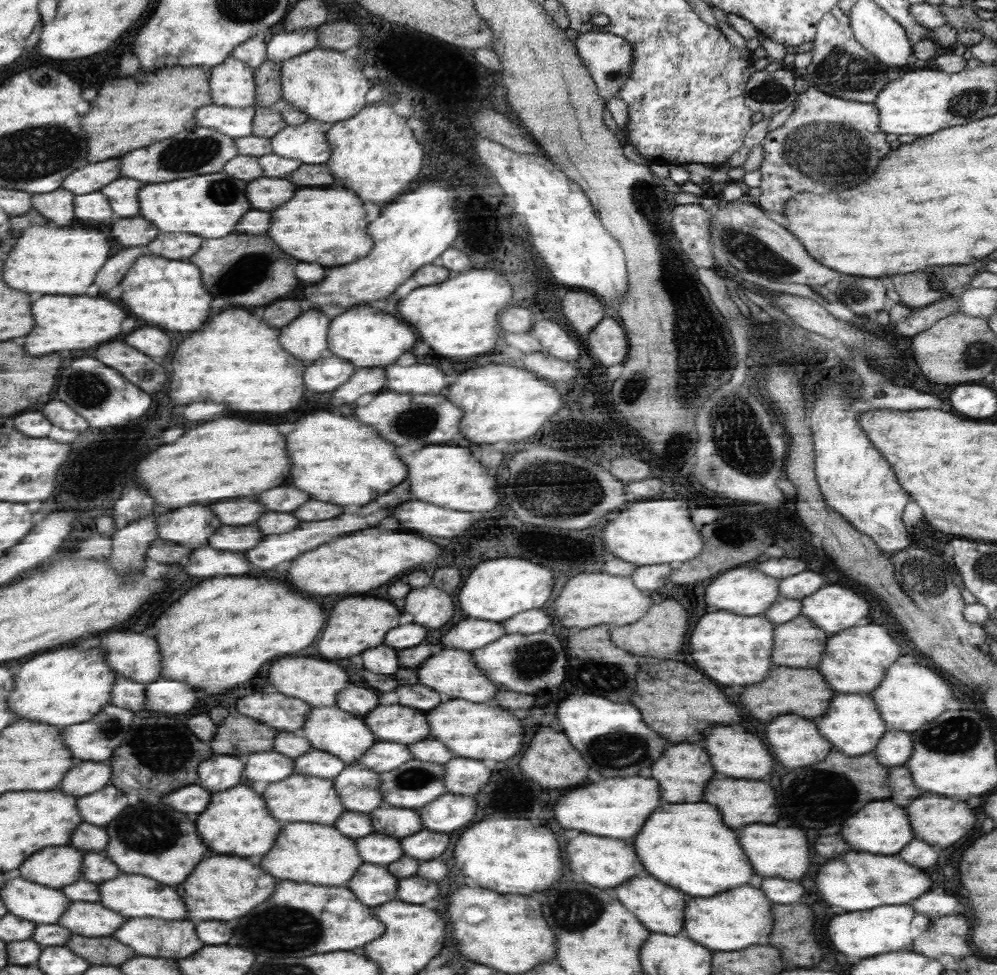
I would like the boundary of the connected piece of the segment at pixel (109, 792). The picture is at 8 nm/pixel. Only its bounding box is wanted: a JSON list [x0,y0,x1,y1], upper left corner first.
[80,784,128,827]

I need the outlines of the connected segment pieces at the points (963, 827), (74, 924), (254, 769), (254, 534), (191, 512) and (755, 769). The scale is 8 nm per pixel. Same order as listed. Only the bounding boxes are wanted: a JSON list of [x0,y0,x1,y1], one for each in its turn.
[[908,791,978,848],[60,902,126,936],[240,750,294,786],[212,526,264,552],[157,506,220,548],[706,726,774,780]]

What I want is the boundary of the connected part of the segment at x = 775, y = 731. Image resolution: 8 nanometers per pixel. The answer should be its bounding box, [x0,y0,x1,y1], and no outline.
[766,716,832,768]

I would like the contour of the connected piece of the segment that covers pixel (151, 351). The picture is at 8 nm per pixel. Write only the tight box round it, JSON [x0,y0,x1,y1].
[128,328,170,360]

